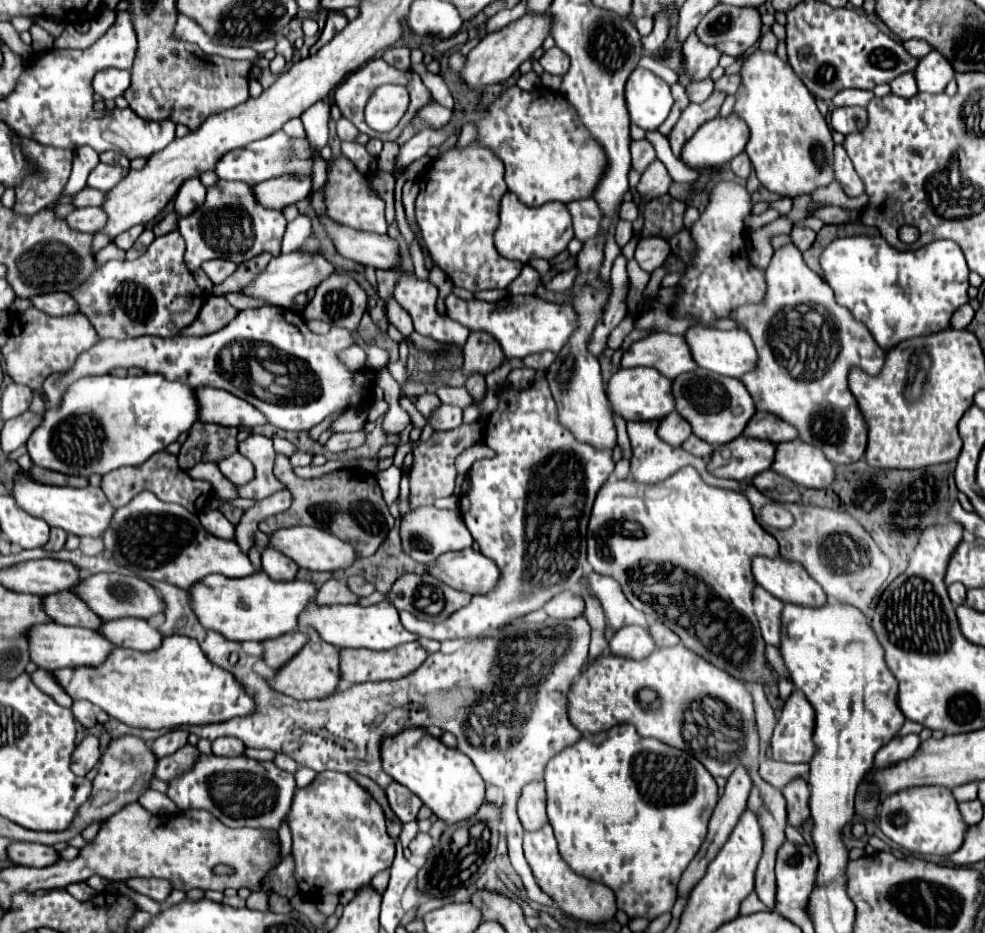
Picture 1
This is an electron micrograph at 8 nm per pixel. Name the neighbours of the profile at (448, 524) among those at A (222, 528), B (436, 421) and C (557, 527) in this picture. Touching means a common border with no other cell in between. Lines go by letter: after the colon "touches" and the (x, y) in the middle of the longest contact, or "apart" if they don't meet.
A: apart
B: apart
C: touches (466, 525)

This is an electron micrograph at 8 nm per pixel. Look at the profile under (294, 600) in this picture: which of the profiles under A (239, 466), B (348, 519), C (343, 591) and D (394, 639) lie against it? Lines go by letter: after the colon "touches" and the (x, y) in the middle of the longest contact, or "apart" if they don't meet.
A: apart
B: apart
C: touches (316, 593)
D: touches (301, 614)

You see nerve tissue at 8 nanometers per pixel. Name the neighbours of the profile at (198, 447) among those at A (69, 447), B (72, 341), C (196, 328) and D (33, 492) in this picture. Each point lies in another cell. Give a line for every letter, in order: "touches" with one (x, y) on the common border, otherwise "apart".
A: touches (193, 426)
B: apart
C: apart
D: apart

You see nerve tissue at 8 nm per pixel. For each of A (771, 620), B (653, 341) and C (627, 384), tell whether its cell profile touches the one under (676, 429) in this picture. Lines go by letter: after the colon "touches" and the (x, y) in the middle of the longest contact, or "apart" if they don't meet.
A: apart
B: apart
C: touches (667, 414)

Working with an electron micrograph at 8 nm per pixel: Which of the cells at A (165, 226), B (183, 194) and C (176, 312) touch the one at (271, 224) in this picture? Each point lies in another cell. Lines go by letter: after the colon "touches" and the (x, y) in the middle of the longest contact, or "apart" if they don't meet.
A: touches (176, 220)
B: touches (194, 207)
C: touches (184, 251)

